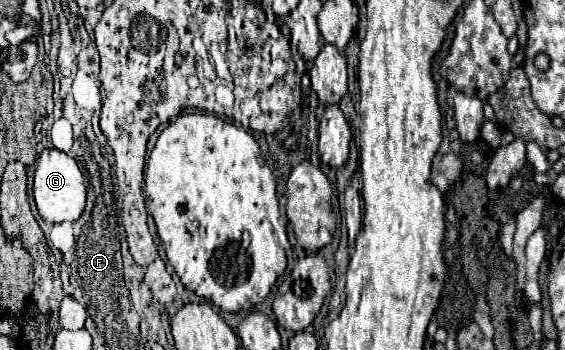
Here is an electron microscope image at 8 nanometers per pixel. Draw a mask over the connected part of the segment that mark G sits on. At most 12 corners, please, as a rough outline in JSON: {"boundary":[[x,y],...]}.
{"boundary":[[55,148],[37,160],[33,196],[45,222],[85,208],[77,162]]}

